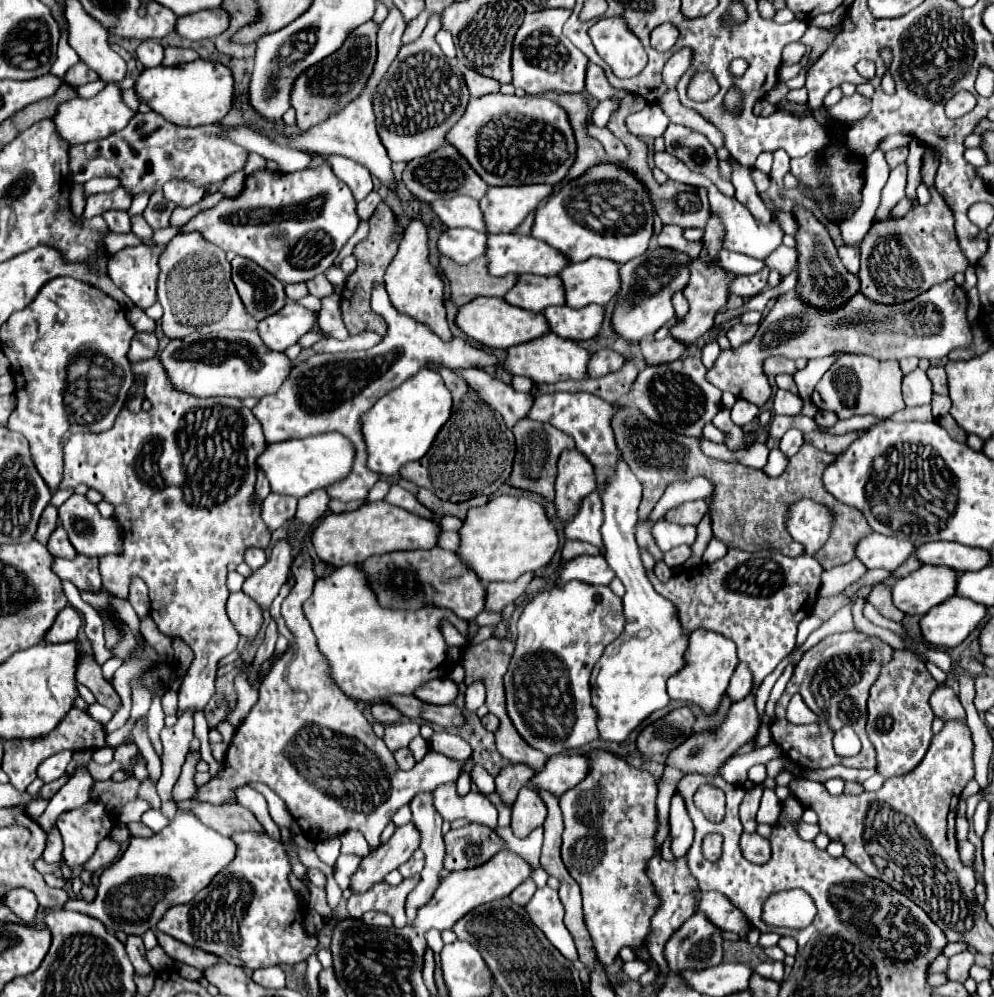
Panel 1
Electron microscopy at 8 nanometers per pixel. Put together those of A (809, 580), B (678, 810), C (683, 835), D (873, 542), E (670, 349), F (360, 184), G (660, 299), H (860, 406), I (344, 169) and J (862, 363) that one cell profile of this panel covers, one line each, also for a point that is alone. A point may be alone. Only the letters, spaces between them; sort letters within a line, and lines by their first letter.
A
B C
D
E
F I
G
H J

